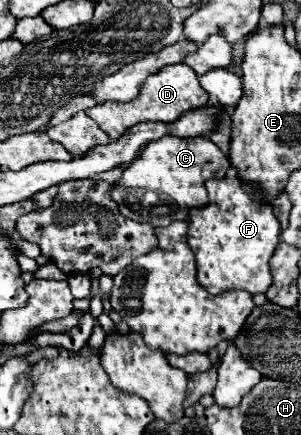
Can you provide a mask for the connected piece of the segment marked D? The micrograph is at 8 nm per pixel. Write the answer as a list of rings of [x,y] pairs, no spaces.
[[[173,64],[173,66],[165,66],[157,74],[149,76],[135,100],[125,102],[125,104],[123,102],[103,102],[103,104],[89,108],[85,114],[89,118],[93,118],[99,124],[99,128],[111,140],[119,140],[135,124],[141,124],[141,122],[175,122],[191,110],[205,108],[207,102],[209,102],[209,94],[205,90],[201,90],[199,78],[193,72],[193,68],[189,68],[187,64]]]

